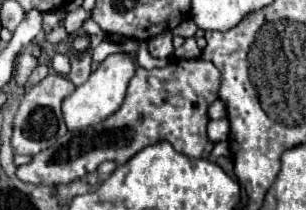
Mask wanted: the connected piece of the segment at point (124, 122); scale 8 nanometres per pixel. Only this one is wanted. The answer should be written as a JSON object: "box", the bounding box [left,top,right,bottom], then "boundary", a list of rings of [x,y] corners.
{"box":[17,59,219,185],"boundary":[[[171,59],[163,69],[139,67],[129,83],[127,97],[117,113],[99,125],[67,133],[57,143],[37,153],[31,163],[17,167],[17,177],[33,185],[71,183],[97,171],[103,161],[123,165],[143,147],[169,141],[179,153],[189,157],[209,157],[213,143],[207,139],[207,107],[217,99],[219,69],[203,59]]]}

